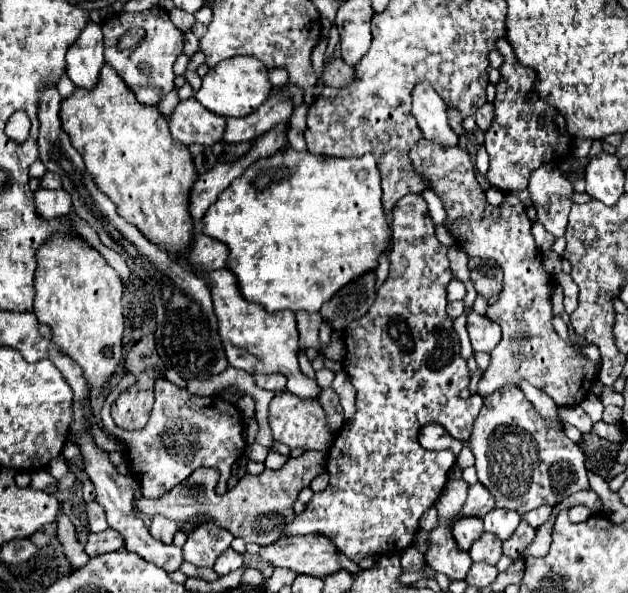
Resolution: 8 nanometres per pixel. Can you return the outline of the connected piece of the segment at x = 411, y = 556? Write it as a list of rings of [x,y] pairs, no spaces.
[[[409,546],[405,552],[401,553],[400,563],[403,566],[403,570],[415,570],[415,572],[419,572],[421,566],[425,564],[423,562],[423,554],[415,546]]]

